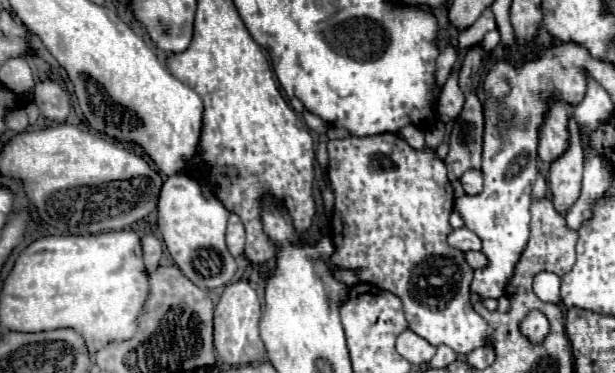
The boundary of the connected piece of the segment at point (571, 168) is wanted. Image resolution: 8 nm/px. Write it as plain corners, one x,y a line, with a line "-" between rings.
570,119
570,151
566,151
566,155
562,155
562,159
550,167
548,185
552,191
554,209
560,215
570,211
582,189
582,149
576,131
578,127
574,119

